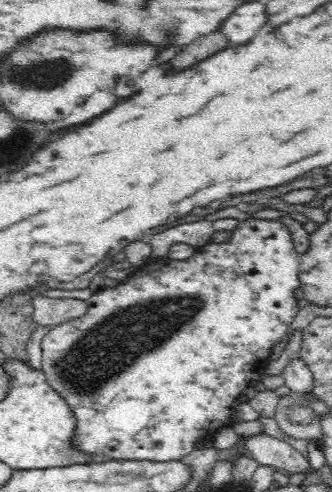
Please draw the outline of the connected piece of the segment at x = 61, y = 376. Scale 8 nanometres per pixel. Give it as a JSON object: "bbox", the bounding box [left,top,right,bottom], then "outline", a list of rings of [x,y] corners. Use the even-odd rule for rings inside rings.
{"bbox":[42,219,301,463],"outline":[[[248,219],[243,221],[230,234],[225,242],[213,242],[203,247],[197,255],[185,260],[163,259],[163,263],[157,263],[153,267],[143,269],[137,273],[131,281],[127,281],[119,289],[107,289],[101,291],[93,299],[93,309],[83,321],[71,321],[63,327],[53,327],[55,331],[45,339],[42,350],[45,357],[45,371],[49,385],[65,398],[66,405],[69,405],[77,429],[72,437],[72,445],[80,453],[93,454],[103,459],[125,459],[125,460],[156,460],[161,463],[163,460],[183,460],[189,457],[197,447],[204,445],[217,431],[231,427],[235,405],[241,399],[241,395],[261,382],[261,374],[270,360],[273,347],[281,339],[289,339],[292,335],[291,323],[301,311],[301,303],[297,302],[297,263],[293,263],[293,247],[295,238],[291,227],[287,227],[282,221],[263,221],[263,219]]]}

